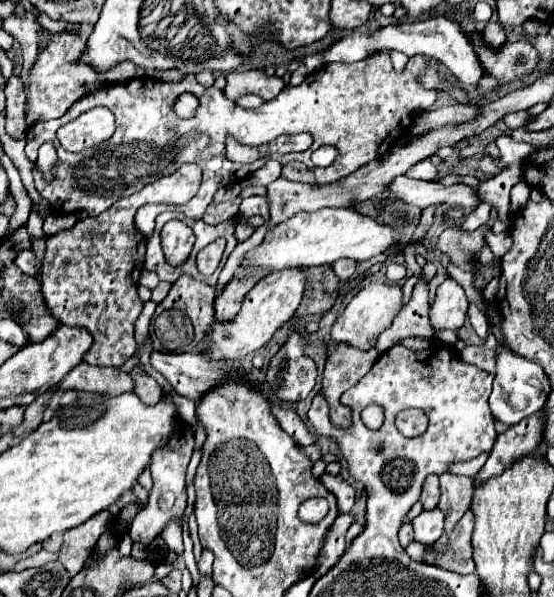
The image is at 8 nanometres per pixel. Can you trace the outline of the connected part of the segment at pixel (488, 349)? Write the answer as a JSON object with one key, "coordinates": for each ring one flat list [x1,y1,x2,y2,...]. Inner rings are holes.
{"coordinates":[[490,333,486,343,480,347,472,347,468,345,460,357,468,363,474,363,476,367,488,371,488,373,496,373,496,349,498,349,498,339]]}

